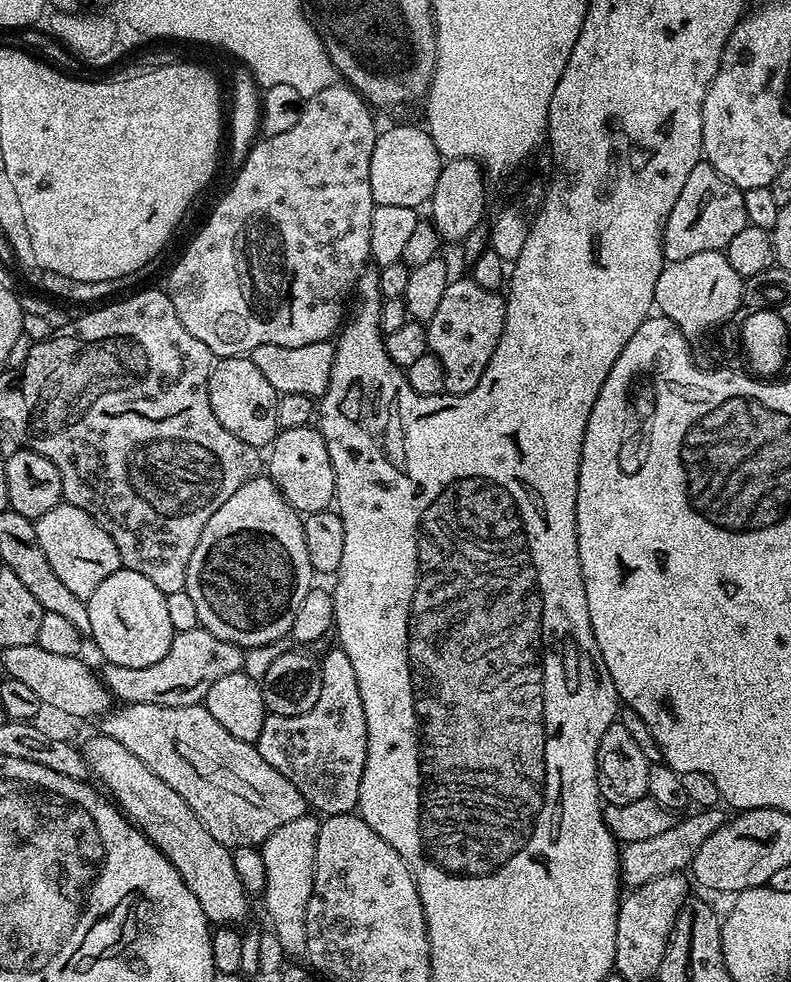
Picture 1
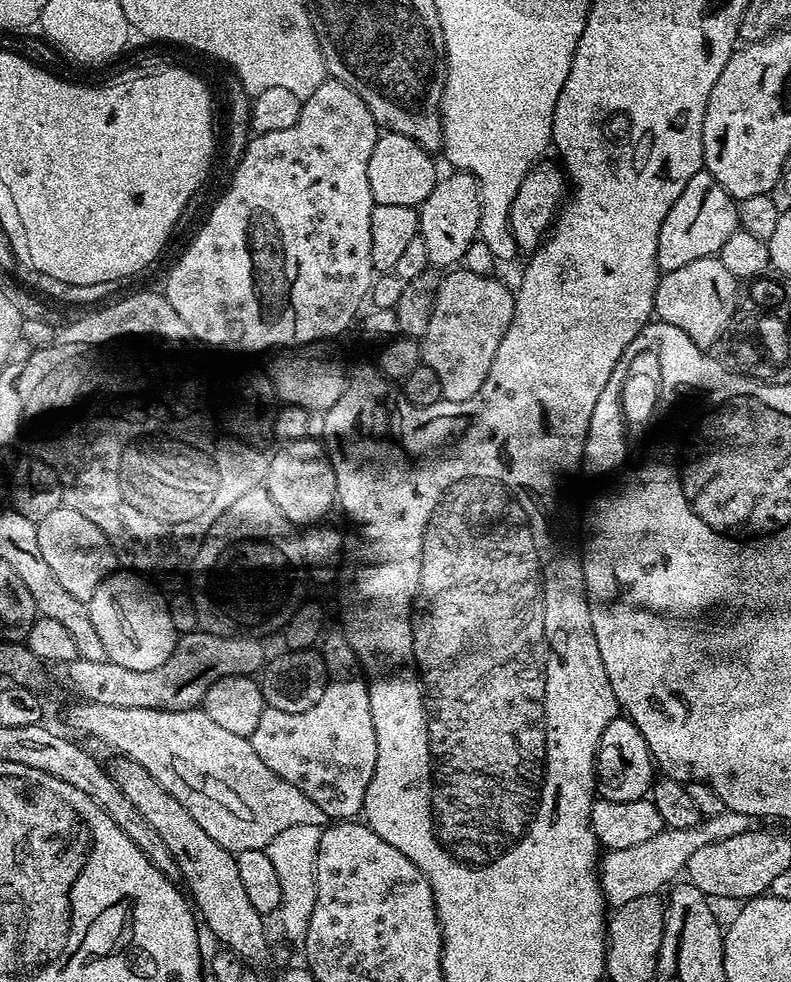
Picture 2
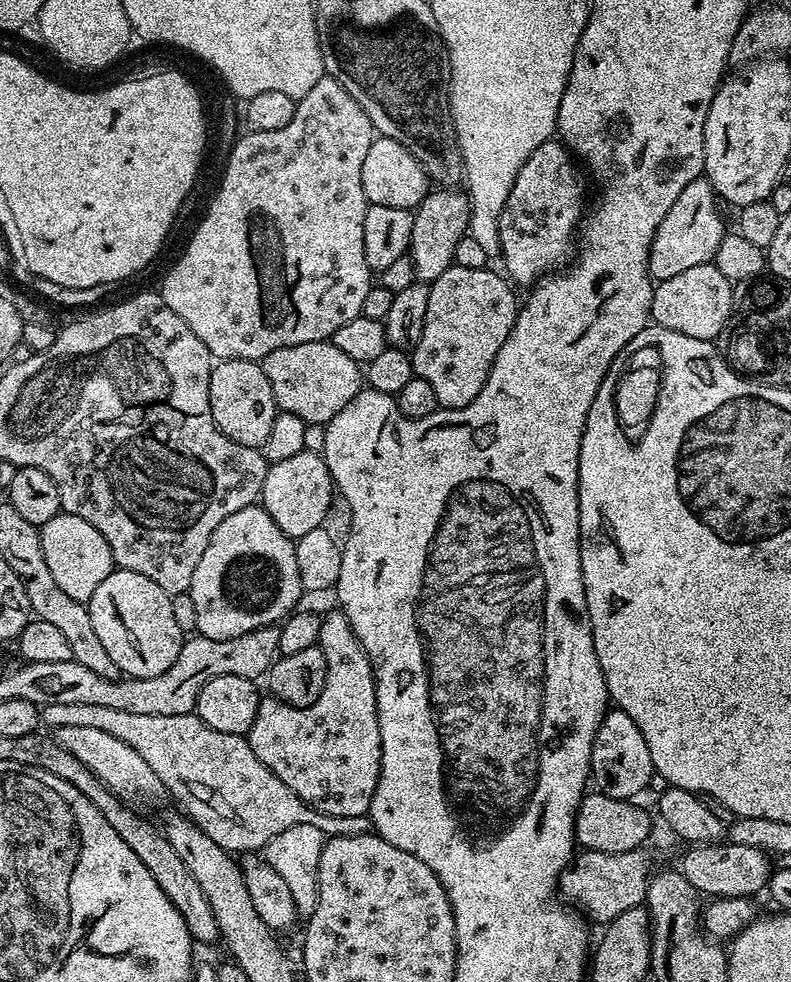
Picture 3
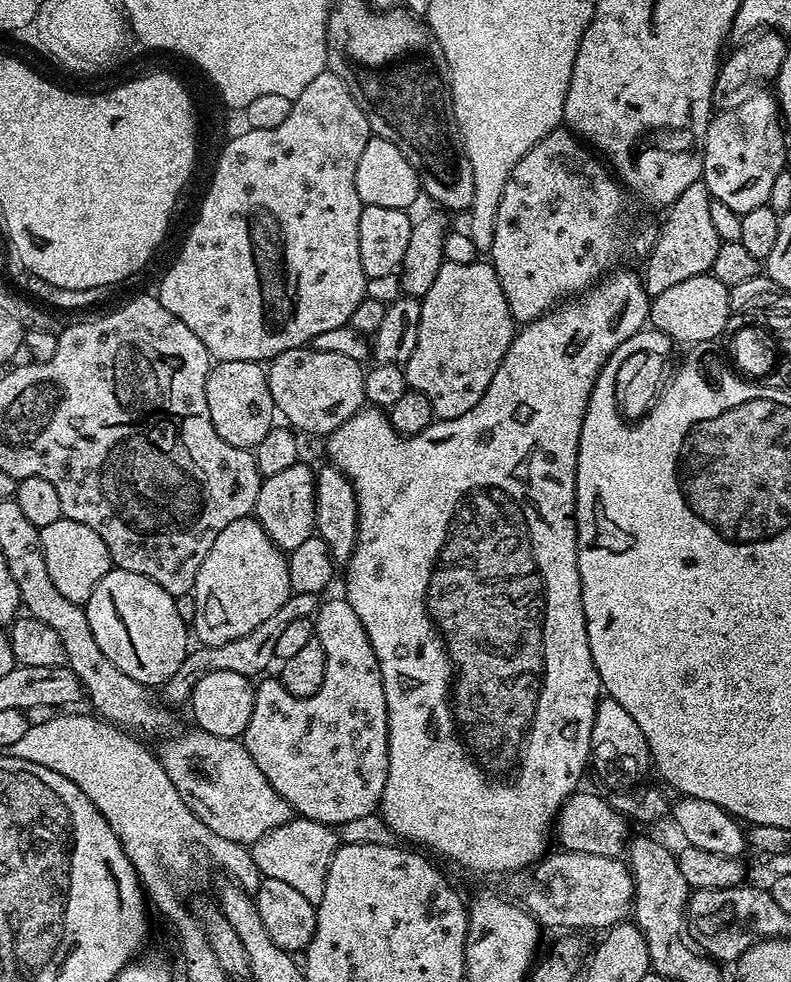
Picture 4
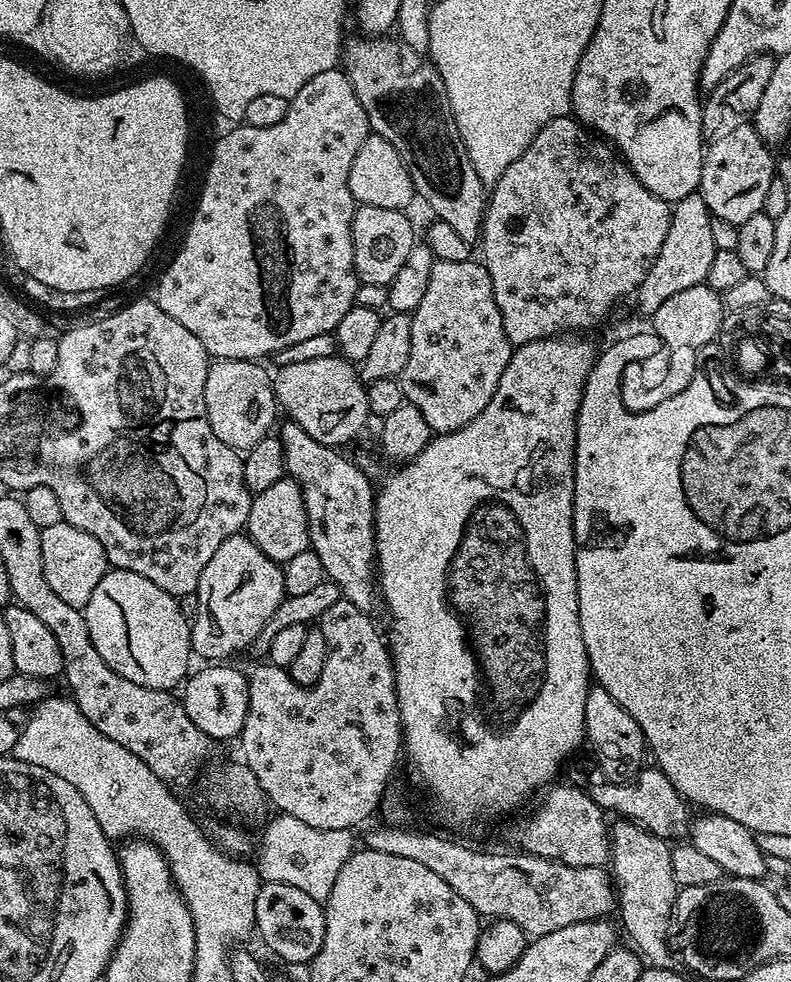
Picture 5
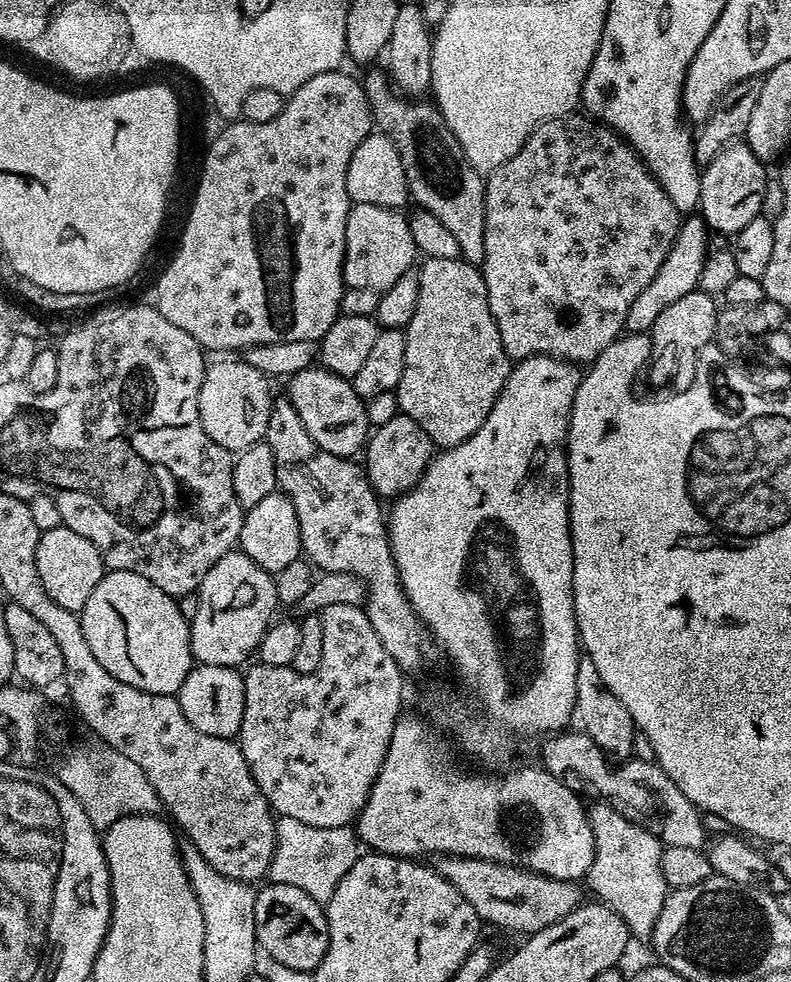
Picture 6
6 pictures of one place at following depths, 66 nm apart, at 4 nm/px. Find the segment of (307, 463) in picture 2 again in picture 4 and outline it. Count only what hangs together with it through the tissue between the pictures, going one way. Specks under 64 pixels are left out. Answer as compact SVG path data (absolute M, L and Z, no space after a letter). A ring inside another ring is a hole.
M298 462L278 474L263 477L256 499L254 519L285 553L293 552L301 542L306 542L306 538L316 532L316 477L313 469L308 469L304 462Z

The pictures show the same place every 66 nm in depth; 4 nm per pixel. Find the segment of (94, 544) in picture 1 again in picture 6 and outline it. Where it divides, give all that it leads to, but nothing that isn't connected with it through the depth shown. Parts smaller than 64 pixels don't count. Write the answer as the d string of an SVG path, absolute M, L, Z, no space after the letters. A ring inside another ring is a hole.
M63 526L40 533L36 565L38 578L42 578L42 586L46 586L46 594L50 594L62 610L77 614L86 606L86 598L94 594L94 586L98 586L100 579L106 575L104 560L94 542L86 542L82 534L74 534L74 530Z

